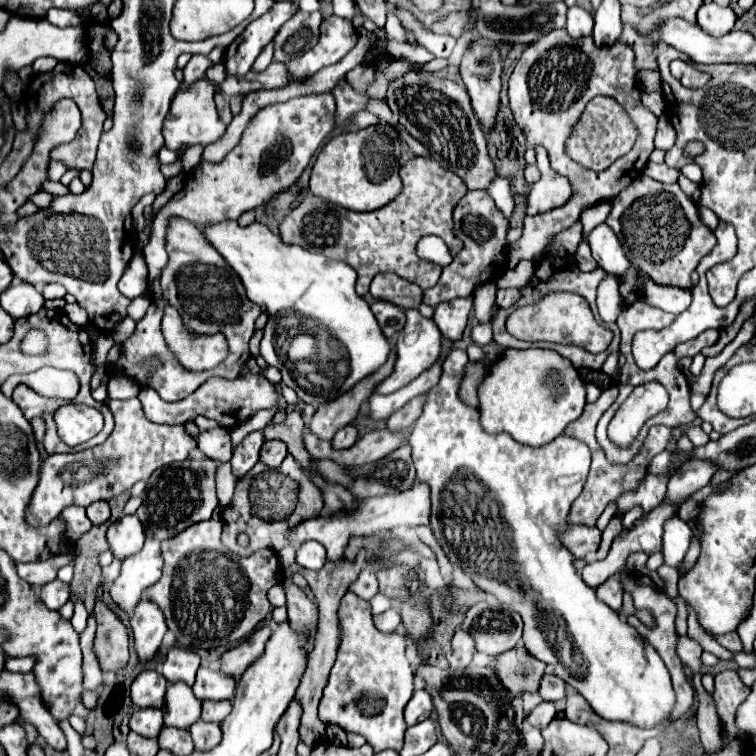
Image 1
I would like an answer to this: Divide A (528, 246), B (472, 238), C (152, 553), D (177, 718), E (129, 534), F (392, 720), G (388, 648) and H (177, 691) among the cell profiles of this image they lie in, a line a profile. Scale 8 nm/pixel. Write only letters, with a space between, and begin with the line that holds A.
A
B
C
D H
E
F G

